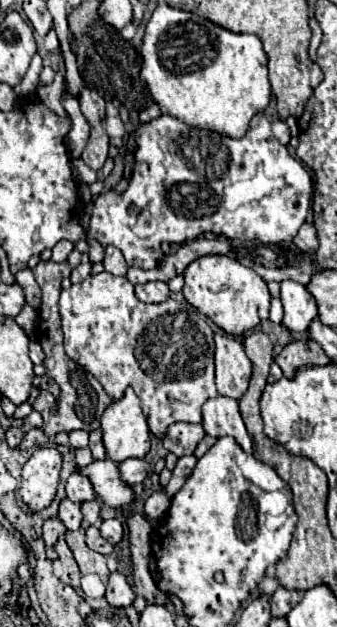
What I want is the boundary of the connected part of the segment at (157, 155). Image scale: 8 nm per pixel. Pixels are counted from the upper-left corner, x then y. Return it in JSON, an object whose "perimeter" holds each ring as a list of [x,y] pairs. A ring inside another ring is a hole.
{"perimeter":[[[256,113],[250,121],[250,129],[242,139],[232,139],[220,135],[216,131],[198,129],[186,125],[184,121],[162,115],[150,123],[140,123],[134,131],[136,141],[144,137],[144,143],[138,145],[134,173],[130,179],[128,189],[122,195],[114,191],[98,195],[94,201],[94,211],[90,219],[88,233],[102,243],[102,247],[114,245],[118,247],[126,263],[130,267],[152,269],[156,261],[160,261],[162,251],[160,243],[184,243],[192,237],[200,237],[202,233],[224,235],[228,239],[240,241],[260,241],[260,243],[282,243],[292,241],[306,221],[310,209],[310,193],[312,193],[312,179],[308,169],[294,157],[290,157],[288,149],[280,145],[272,135],[272,123],[264,113]],[[148,137],[156,137],[156,145],[146,143]],[[238,183],[238,201],[230,201],[226,197],[226,189]]]}

